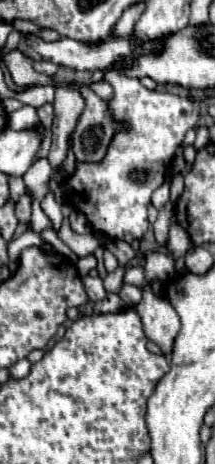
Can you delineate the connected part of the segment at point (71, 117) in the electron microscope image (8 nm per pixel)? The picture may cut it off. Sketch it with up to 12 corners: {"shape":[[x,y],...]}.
{"shape":[[55,87],[53,143],[47,159],[57,169],[85,101],[77,91]]}

